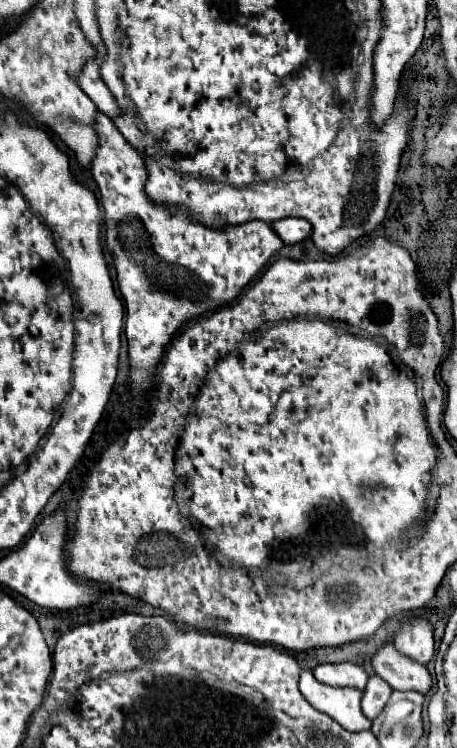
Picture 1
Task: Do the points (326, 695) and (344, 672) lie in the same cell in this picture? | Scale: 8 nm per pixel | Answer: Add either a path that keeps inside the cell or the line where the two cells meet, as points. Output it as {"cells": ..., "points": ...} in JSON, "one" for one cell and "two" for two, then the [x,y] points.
{"cells":"two","points":[[313,671],[316,680],[318,680],[318,682],[322,682],[322,684],[327,684],[338,688],[359,688],[361,691],[363,691]]}

